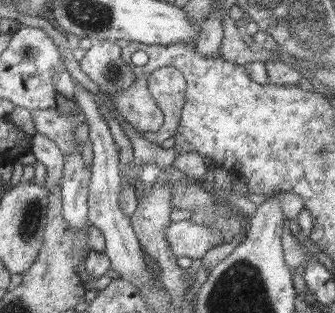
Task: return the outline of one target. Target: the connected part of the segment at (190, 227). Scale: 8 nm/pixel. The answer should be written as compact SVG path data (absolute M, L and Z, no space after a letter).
M188 220L172 222L166 228L166 242L177 257L202 259L208 250L220 245L220 236L214 228L206 228Z

